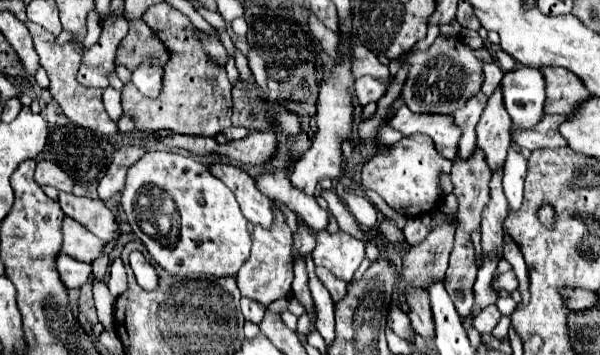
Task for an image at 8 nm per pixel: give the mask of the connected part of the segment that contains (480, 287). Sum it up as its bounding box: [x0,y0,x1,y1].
[471,255,499,315]

